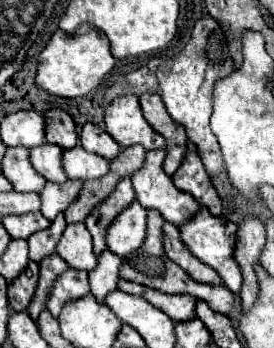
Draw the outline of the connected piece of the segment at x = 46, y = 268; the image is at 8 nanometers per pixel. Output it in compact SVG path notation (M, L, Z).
M50 254L48 258L42 258L38 286L36 286L36 292L34 292L32 302L28 306L28 314L32 316L32 320L38 318L42 308L46 308L46 298L48 298L48 292L54 284L54 278L58 278L58 274L62 274L66 268L68 268L68 264L62 262L62 258L58 254Z

